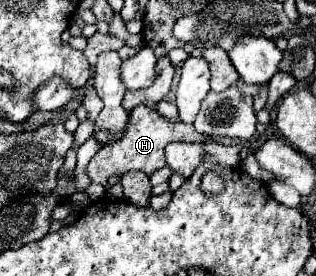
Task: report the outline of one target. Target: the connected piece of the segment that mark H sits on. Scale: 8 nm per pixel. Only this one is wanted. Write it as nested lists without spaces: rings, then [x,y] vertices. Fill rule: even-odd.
[[[139,105],[131,111],[131,121],[129,127],[123,135],[121,141],[117,141],[115,145],[105,145],[97,151],[97,155],[93,157],[93,161],[87,165],[87,175],[92,182],[106,185],[106,181],[110,177],[119,177],[125,171],[143,171],[145,175],[153,175],[157,169],[166,166],[165,147],[171,142],[209,142],[211,139],[205,135],[197,133],[193,129],[193,125],[185,125],[181,121],[169,121],[165,117],[161,117],[157,111]]]

